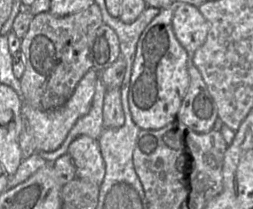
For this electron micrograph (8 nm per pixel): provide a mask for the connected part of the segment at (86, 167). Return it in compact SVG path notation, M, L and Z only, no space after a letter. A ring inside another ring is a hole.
M79 135L69 145L68 153L76 165L77 177L101 185L106 171L98 140Z

